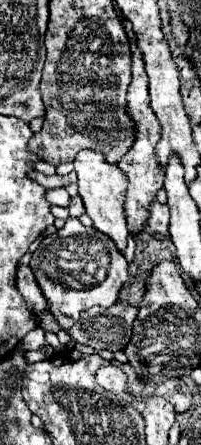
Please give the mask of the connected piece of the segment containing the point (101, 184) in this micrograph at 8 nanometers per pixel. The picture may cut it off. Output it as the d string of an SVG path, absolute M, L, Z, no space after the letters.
M81 150L75 158L75 172L77 172L77 184L79 184L79 196L83 200L87 216L93 220L93 228L107 234L119 252L125 250L129 230L125 228L125 214L121 212L121 204L125 200L125 174L113 166L105 164L105 158L99 152Z

